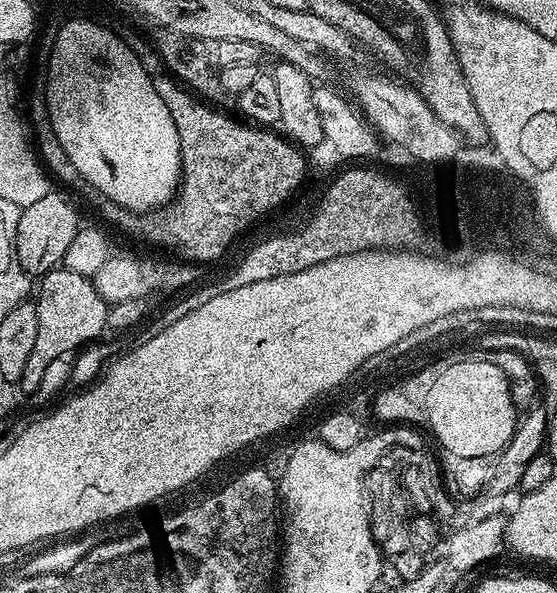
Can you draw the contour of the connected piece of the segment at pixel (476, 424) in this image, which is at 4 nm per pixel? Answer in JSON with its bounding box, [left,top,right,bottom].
[425,362,517,458]

